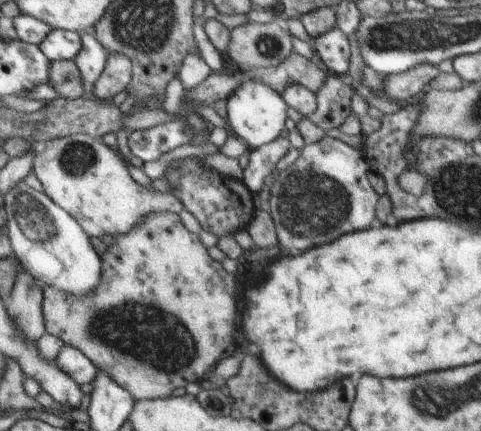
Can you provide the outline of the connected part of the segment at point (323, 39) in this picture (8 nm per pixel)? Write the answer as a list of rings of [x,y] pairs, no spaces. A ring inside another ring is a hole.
[[[334,28],[315,37],[313,50],[317,61],[330,74],[344,74],[348,71],[350,44],[340,29]]]

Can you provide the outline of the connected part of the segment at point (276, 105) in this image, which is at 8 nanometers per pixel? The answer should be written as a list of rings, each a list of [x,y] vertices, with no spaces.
[[[255,78],[248,79],[242,84],[237,81],[235,89],[226,99],[226,121],[230,124],[236,137],[242,139],[253,150],[272,142],[275,138],[280,137],[283,130],[286,130],[284,124],[288,118],[288,114],[286,114],[288,107],[282,95],[267,84],[257,81]]]

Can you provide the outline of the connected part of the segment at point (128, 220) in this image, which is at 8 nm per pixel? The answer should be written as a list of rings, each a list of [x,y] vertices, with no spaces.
[[[70,135],[38,144],[33,156],[33,171],[43,184],[44,193],[72,218],[79,222],[88,236],[112,236],[129,233],[150,213],[177,214],[185,206],[172,193],[155,191],[138,184],[130,176],[127,163],[106,146],[102,138],[88,135]]]

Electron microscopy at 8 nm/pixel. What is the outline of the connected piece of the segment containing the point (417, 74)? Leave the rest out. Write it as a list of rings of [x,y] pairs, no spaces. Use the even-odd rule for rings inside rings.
[[[420,63],[416,66],[404,71],[403,73],[390,73],[385,80],[384,89],[380,92],[384,92],[384,96],[387,98],[396,98],[398,100],[408,100],[410,97],[414,97],[420,93],[423,93],[428,87],[431,86],[433,80],[441,73],[438,65],[430,63]]]

